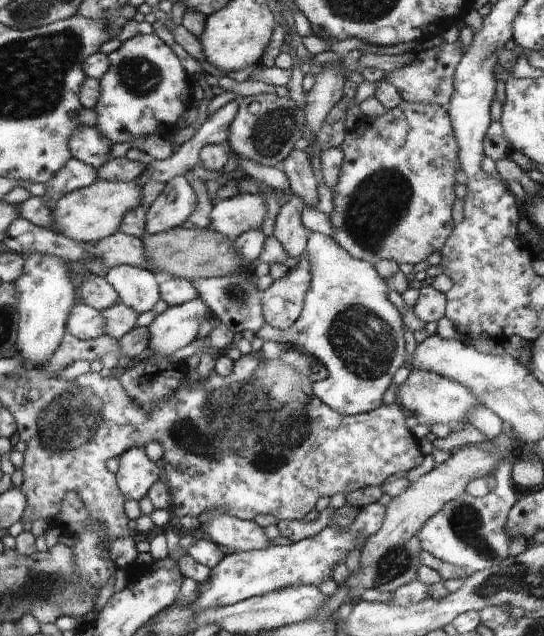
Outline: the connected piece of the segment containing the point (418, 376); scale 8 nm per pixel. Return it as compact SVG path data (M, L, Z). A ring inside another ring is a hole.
M412 369L408 378L396 388L400 404L414 414L419 424L447 424L453 430L460 429L460 424L468 426L467 414L474 405L482 405L474 393L455 380L440 376L435 372Z

